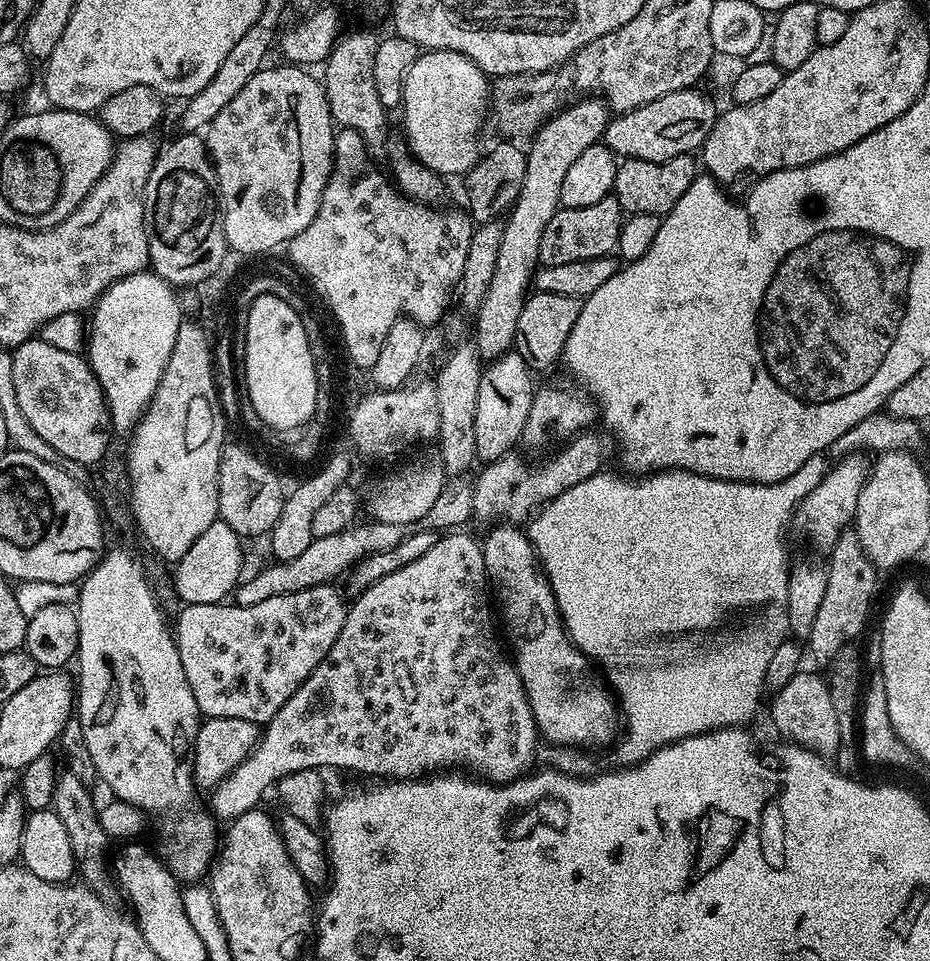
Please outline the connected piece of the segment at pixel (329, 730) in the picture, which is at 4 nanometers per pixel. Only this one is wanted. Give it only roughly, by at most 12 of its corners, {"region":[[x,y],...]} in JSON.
{"region":[[464,530],[351,601],[211,789],[509,784],[538,741]]}

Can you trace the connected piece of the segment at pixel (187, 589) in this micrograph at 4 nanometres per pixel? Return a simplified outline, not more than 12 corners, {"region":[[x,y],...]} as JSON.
{"region":[[211,524],[175,565],[184,604],[218,604],[242,580],[241,537]]}

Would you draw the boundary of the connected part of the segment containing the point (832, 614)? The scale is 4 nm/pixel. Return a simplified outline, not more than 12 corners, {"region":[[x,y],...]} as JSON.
{"region":[[855,531],[826,560],[806,644],[831,662],[864,628],[878,569]]}

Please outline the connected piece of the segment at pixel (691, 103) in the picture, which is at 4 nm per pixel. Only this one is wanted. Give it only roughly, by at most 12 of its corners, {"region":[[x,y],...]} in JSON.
{"region":[[695,87],[613,115],[602,137],[646,162],[695,153],[718,115]]}

